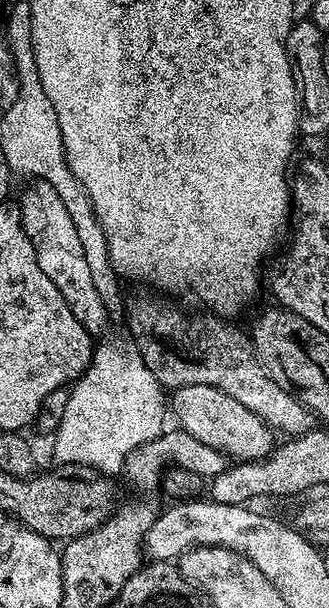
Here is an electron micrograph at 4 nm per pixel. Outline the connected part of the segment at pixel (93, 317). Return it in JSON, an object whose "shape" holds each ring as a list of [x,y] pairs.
{"shape":[[[29,183],[21,193],[19,208],[23,231],[27,231],[27,239],[31,239],[31,247],[35,251],[35,259],[39,263],[39,271],[55,283],[59,295],[71,307],[71,315],[79,319],[79,323],[90,335],[98,335],[108,327],[111,314],[103,307],[103,299],[99,299],[99,291],[95,291],[95,283],[91,279],[91,271],[87,268],[87,259],[83,259],[83,247],[79,247],[79,235],[75,235],[75,223],[67,215],[67,207],[50,185]]]}

